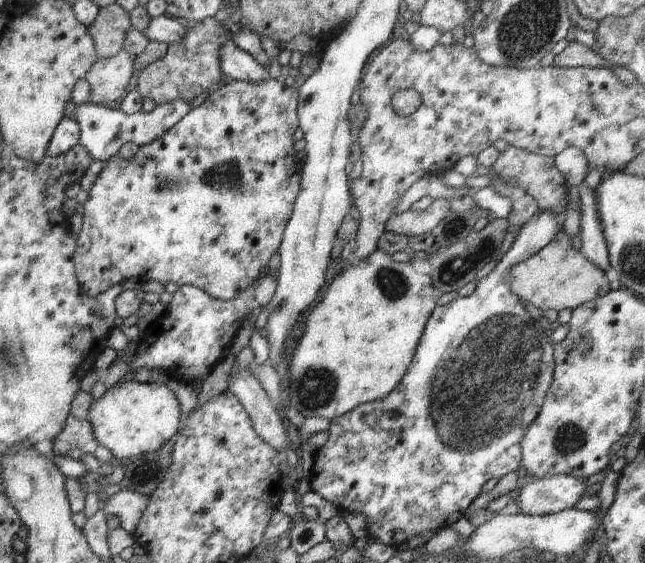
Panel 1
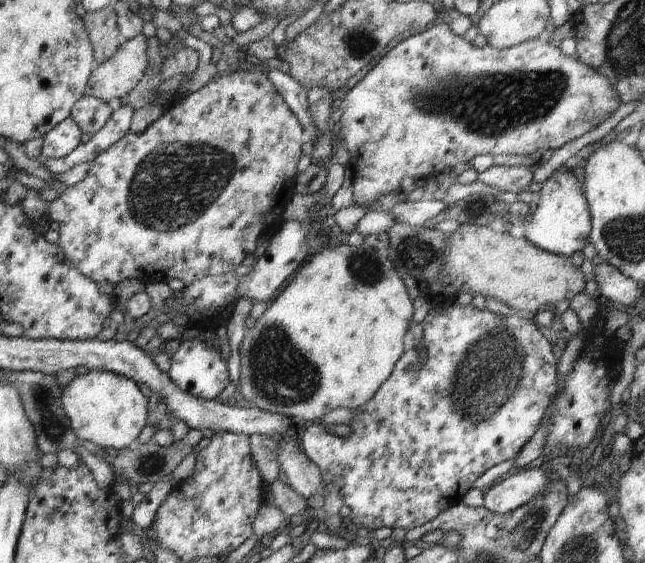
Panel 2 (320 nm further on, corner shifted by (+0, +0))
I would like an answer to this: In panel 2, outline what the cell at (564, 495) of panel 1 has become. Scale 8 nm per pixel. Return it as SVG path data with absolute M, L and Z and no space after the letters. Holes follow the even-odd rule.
M546 466L522 470L522 474L516 472L484 491L484 507L494 513L512 512L538 494L544 494L544 490L548 490L548 482L553 479L552 475Z

